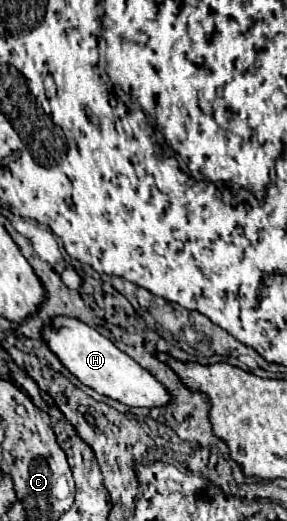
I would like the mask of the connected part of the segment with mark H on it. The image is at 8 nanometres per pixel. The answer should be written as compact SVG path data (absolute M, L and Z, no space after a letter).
M54 317L54 321L46 325L42 337L48 349L64 363L64 367L82 385L92 387L96 393L116 399L128 407L162 407L168 403L170 395L164 385L90 325L72 317Z

